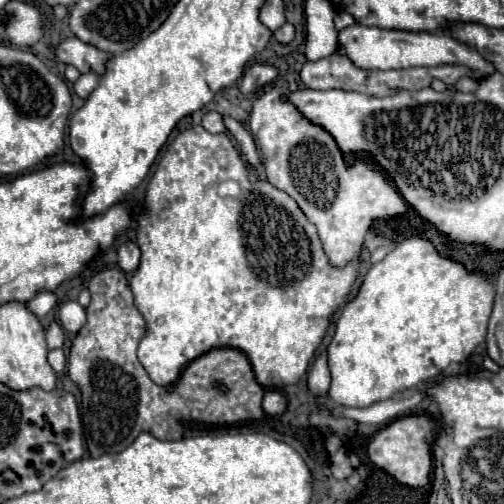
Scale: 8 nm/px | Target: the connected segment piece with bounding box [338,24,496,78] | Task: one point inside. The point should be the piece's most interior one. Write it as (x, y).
(372, 48)

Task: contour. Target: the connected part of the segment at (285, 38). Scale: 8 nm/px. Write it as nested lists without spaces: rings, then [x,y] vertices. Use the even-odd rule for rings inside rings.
[[[286,22],[278,32],[274,32],[274,38],[276,38],[278,42],[282,42],[282,44],[292,42],[292,40],[294,40],[294,26],[292,26],[290,22]]]

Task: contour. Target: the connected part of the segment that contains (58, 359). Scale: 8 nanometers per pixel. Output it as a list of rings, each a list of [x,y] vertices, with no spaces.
[[[62,348],[52,350],[52,352],[48,354],[48,362],[50,362],[50,366],[52,366],[58,374],[62,374],[64,368],[66,368],[66,354],[64,354],[64,350],[62,350]]]

